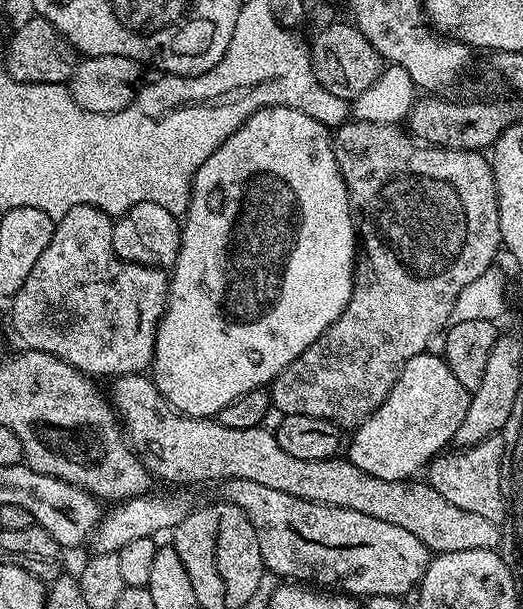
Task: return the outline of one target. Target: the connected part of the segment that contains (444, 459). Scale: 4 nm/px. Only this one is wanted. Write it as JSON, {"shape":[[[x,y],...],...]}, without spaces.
{"shape":[[[500,434],[487,437],[476,443],[474,447],[457,449],[450,453],[442,453],[429,464],[427,482],[451,505],[459,505],[459,509],[467,509],[467,513],[479,513],[479,517],[487,517],[487,521],[497,523],[504,520],[507,510],[505,495],[501,492],[501,462],[505,456],[505,441]]]}

